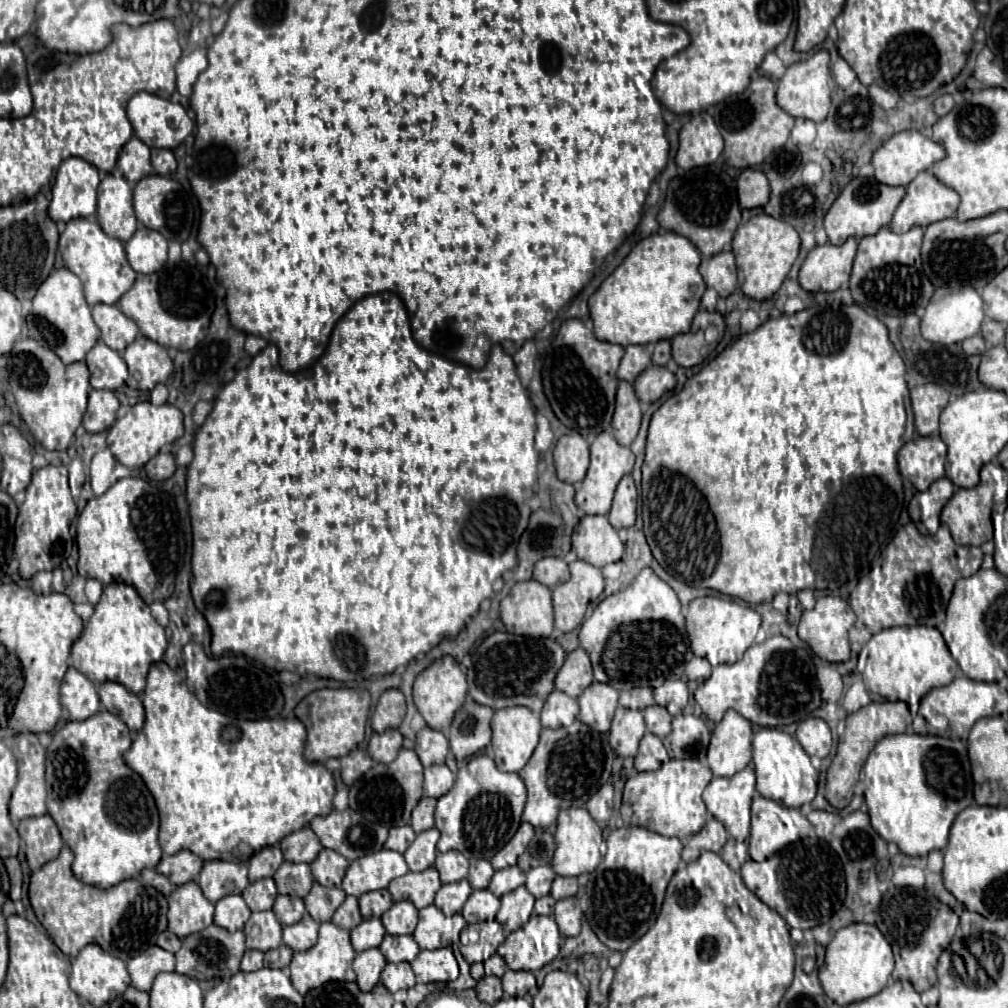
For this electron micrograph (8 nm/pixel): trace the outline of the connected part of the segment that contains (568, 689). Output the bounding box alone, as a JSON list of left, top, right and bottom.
[555,647,593,697]

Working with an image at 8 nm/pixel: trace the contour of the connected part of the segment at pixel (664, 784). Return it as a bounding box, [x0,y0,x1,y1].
[621,759,713,839]

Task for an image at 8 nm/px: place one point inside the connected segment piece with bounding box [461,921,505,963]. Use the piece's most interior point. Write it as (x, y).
(491, 935)

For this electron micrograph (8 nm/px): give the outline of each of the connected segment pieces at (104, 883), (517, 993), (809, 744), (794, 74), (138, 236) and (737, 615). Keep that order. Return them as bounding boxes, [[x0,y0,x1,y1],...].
[[47,711,161,887],[503,971,537,997],[797,719,831,757],[777,49,831,123],[125,227,167,273],[687,597,761,665]]

